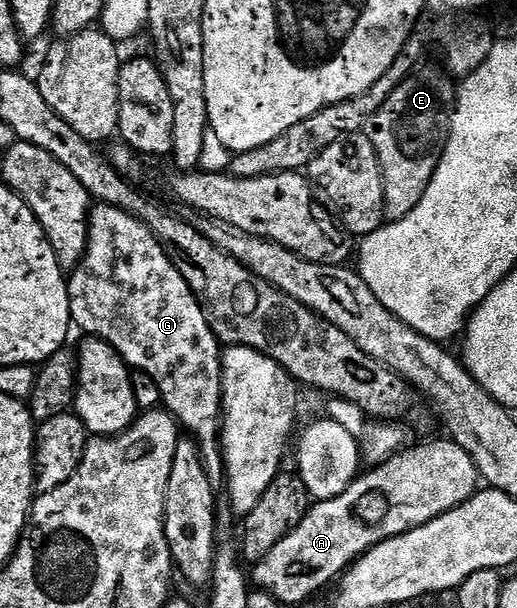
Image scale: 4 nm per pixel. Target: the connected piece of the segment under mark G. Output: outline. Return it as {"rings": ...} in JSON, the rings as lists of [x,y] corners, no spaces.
{"rings":[[[97,203],[89,212],[89,240],[87,241],[87,249],[85,256],[81,259],[81,264],[71,272],[68,276],[69,284],[69,317],[74,324],[77,323],[86,332],[86,336],[94,339],[101,339],[105,343],[110,343],[119,354],[121,359],[134,372],[142,371],[149,379],[157,382],[157,391],[161,394],[164,410],[177,421],[182,428],[185,427],[190,436],[199,444],[201,449],[201,460],[205,463],[205,472],[209,474],[209,479],[214,485],[222,482],[225,474],[225,465],[222,462],[222,452],[219,450],[219,436],[222,434],[222,389],[221,389],[221,356],[223,354],[223,344],[217,338],[217,334],[211,329],[209,317],[206,308],[202,307],[196,295],[187,285],[187,281],[179,273],[179,269],[175,269],[175,265],[167,257],[167,253],[163,253],[163,249],[159,245],[159,241],[155,241],[155,237],[149,231],[148,227],[139,222],[131,213],[127,213],[118,207],[112,207],[106,203]]]}

